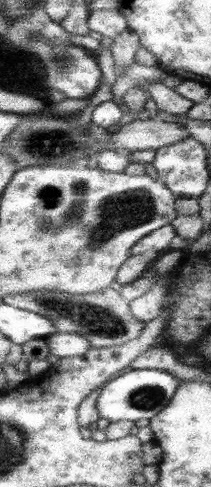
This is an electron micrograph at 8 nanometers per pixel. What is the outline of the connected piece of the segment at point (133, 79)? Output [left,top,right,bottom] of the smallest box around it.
[112,62,171,104]

